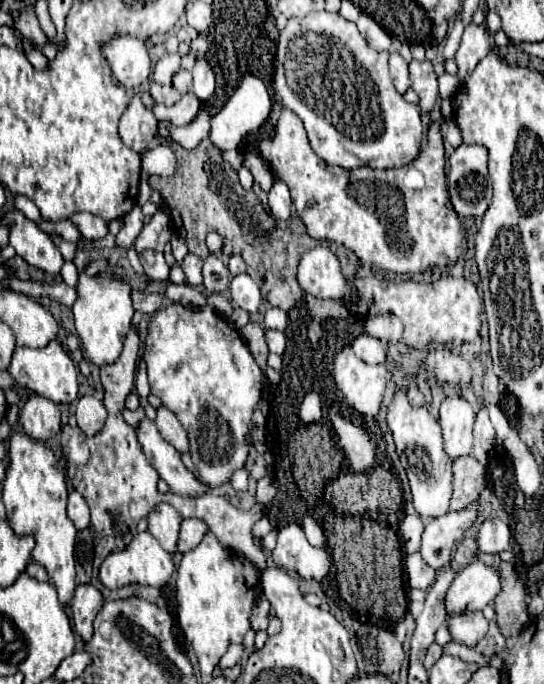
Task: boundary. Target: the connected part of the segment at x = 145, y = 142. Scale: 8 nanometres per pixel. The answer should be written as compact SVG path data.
M135 95L119 121L119 137L129 149L143 153L153 141L155 133L157 133L157 119L143 105L141 97Z

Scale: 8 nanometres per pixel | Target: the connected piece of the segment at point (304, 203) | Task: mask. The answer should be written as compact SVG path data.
M289 109L281 113L273 141L261 143L259 149L263 159L291 189L297 213L313 239L329 239L345 245L363 263L393 273L417 273L429 267L455 265L461 253L463 233L445 185L445 151L439 123L431 123L429 143L419 157L399 169L375 171L371 167L359 167L345 171L323 165L309 147L303 123Z

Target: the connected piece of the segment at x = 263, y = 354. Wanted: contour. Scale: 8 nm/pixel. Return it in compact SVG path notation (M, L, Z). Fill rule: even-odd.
M249 321L249 323L239 331L241 339L247 343L249 351L253 353L253 357L255 357L255 361L257 361L257 365L259 365L261 369L265 369L265 365L267 365L267 353L269 353L263 333L265 333L263 325L253 323L253 321Z

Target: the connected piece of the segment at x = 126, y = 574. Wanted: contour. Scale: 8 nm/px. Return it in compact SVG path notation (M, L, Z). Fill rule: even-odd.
M137 533L137 537L133 539L133 543L129 545L129 549L125 553L117 553L117 555L109 555L101 569L99 569L99 579L105 587L109 589L117 589L129 583L141 583L141 585L151 585L151 587L163 587L167 583L167 579L173 573L173 559L171 555L161 547L161 543L149 533Z

